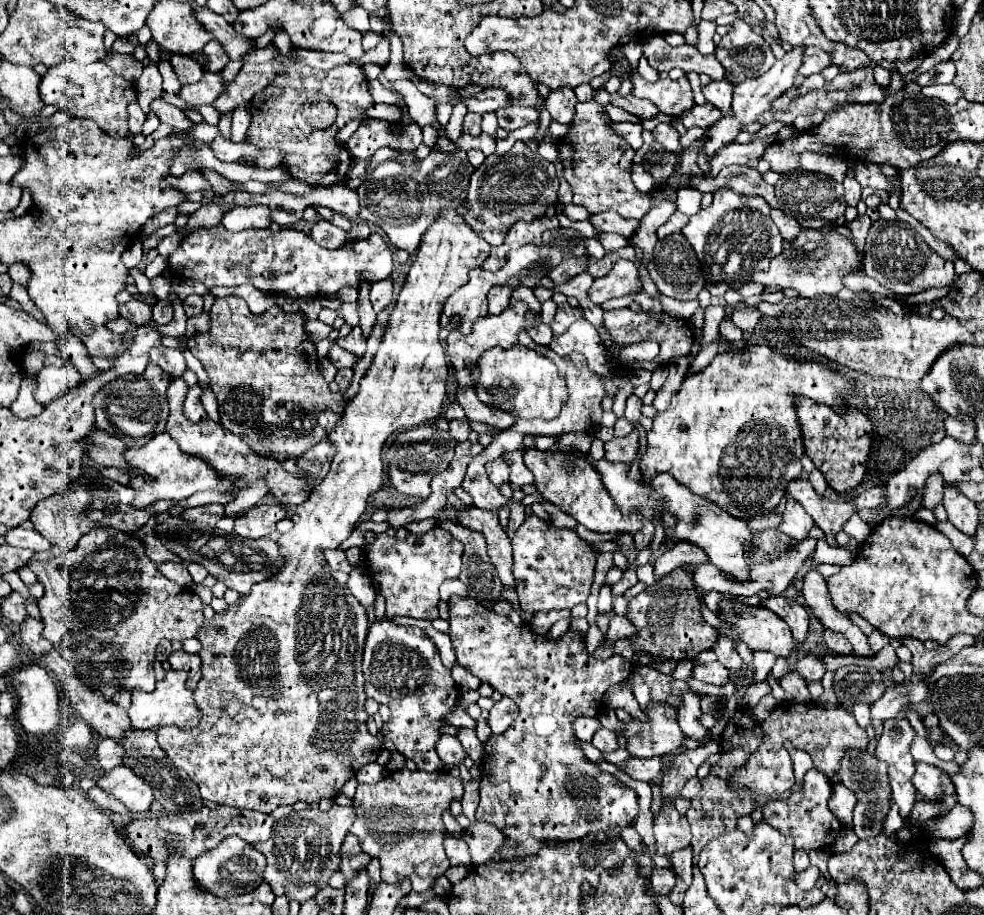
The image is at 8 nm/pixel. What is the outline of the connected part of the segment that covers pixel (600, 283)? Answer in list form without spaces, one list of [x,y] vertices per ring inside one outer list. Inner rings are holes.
[[[619,259],[605,277],[593,281],[589,289],[589,299],[595,305],[601,305],[609,299],[623,295],[637,295],[641,291],[643,291],[643,281],[637,275],[637,265],[633,261]]]

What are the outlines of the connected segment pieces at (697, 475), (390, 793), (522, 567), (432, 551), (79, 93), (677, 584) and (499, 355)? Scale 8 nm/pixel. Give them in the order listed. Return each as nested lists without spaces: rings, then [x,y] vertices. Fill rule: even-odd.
[[[747,345],[737,353],[717,355],[703,371],[683,379],[671,397],[671,405],[655,415],[641,469],[645,469],[647,479],[659,473],[673,475],[691,493],[709,499],[737,519],[767,515],[785,495],[787,483],[803,473],[801,457],[805,447],[795,411],[797,399],[807,397],[843,413],[847,411],[849,395],[855,395],[853,381],[815,359],[795,359],[771,351],[767,345]]]
[[[399,769],[385,779],[381,779],[377,785],[359,785],[357,793],[353,797],[353,807],[357,811],[357,821],[351,825],[351,835],[355,835],[361,843],[361,849],[369,857],[377,857],[381,863],[381,879],[387,883],[393,883],[397,877],[405,875],[413,883],[413,891],[427,891],[433,887],[433,881],[443,875],[451,865],[443,849],[443,837],[447,837],[447,831],[443,827],[443,813],[449,809],[451,801],[461,801],[465,793],[461,777],[455,777],[447,771],[409,771]]]
[[[529,513],[511,539],[515,559],[513,575],[517,581],[515,591],[519,597],[519,607],[527,613],[571,609],[587,601],[593,585],[595,555],[591,551],[591,545],[567,531],[551,529],[557,527],[541,521],[535,513]]]
[[[395,527],[381,533],[381,553],[369,551],[369,561],[377,567],[377,583],[381,595],[385,597],[385,617],[393,619],[399,615],[409,615],[417,619],[437,619],[439,617],[439,587],[447,579],[457,579],[461,569],[463,543],[455,539],[449,531],[433,527],[427,533],[407,533],[405,539],[397,539]]]
[[[65,59],[43,75],[39,95],[47,105],[55,105],[59,111],[69,113],[71,117],[91,119],[113,139],[123,139],[127,137],[127,105],[137,99],[134,83],[137,80],[130,81],[115,75],[113,69],[103,61],[81,65],[73,59]]]
[[[677,567],[673,573],[665,575],[663,579],[659,579],[655,583],[655,587],[649,587],[645,591],[641,591],[637,597],[633,597],[629,603],[627,603],[627,619],[635,625],[637,629],[637,635],[635,637],[629,637],[631,639],[631,647],[635,653],[649,653],[649,655],[659,655],[661,659],[673,659],[673,661],[679,661],[679,659],[695,659],[701,651],[705,649],[711,649],[717,641],[717,631],[715,627],[707,625],[699,613],[699,599],[697,599],[697,591],[693,589],[693,581],[689,577],[689,573],[683,569],[683,567]]]
[[[515,345],[509,351],[493,349],[483,353],[479,359],[479,369],[481,377],[475,385],[477,397],[491,407],[511,411],[515,417],[555,419],[563,409],[563,403],[567,403],[567,385],[565,379],[557,375],[555,363],[521,345]]]

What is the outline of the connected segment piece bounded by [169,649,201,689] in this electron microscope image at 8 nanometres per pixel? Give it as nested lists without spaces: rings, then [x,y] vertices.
[[[173,651],[169,655],[169,663],[171,669],[175,671],[187,671],[189,679],[187,679],[187,687],[195,689],[199,679],[201,679],[201,659],[197,653],[187,653],[187,651]]]

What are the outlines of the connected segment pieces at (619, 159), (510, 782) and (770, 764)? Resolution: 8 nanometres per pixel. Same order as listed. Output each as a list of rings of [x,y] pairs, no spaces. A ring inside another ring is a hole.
[[[597,101],[577,103],[575,117],[569,125],[569,133],[555,141],[559,163],[563,165],[563,177],[571,185],[573,203],[583,205],[589,213],[617,211],[621,217],[643,219],[651,209],[651,199],[647,193],[641,193],[631,181],[631,167],[635,151],[625,145],[625,139],[611,129],[611,119],[603,105]]]
[[[451,597],[449,599],[449,637],[453,641],[453,649],[455,649],[455,655],[457,655],[457,661],[461,667],[465,667],[467,671],[471,671],[475,677],[479,677],[483,683],[489,683],[495,691],[499,691],[501,695],[505,697],[511,697],[517,707],[519,707],[519,717],[515,719],[515,723],[501,735],[491,735],[487,741],[485,741],[485,749],[483,749],[483,771],[481,771],[481,799],[479,799],[479,805],[477,805],[477,819],[479,821],[487,821],[491,825],[495,825],[497,829],[501,829],[507,837],[507,843],[503,849],[499,849],[499,855],[503,857],[505,861],[517,861],[524,859],[526,856],[530,857],[536,855],[538,851],[543,847],[545,840],[559,839],[562,841],[572,841],[577,838],[582,838],[589,833],[596,833],[597,827],[629,827],[633,825],[633,821],[637,819],[639,815],[639,805],[637,805],[637,793],[633,789],[629,789],[625,783],[621,783],[615,775],[603,771],[599,765],[591,763],[583,749],[579,747],[577,743],[577,737],[575,737],[575,731],[573,731],[573,719],[577,717],[599,717],[601,713],[601,705],[605,705],[605,691],[611,687],[611,685],[617,685],[621,683],[625,677],[629,677],[631,673],[631,663],[629,661],[623,661],[623,657],[619,655],[611,655],[609,659],[595,659],[593,655],[585,653],[583,647],[581,647],[581,639],[577,635],[577,631],[573,629],[571,633],[565,633],[561,639],[557,641],[551,641],[547,639],[547,635],[537,635],[533,633],[531,629],[527,627],[517,627],[509,621],[509,617],[505,615],[497,615],[493,611],[487,611],[483,605],[479,605],[475,599],[471,597]]]
[[[787,703],[779,705],[775,709],[797,709],[797,711],[773,711],[769,719],[761,723],[763,729],[763,743],[759,749],[749,757],[747,761],[747,777],[737,777],[735,773],[735,783],[743,787],[751,787],[757,793],[767,793],[767,795],[783,795],[785,791],[791,789],[795,783],[793,779],[793,765],[789,759],[789,747],[807,751],[813,759],[813,765],[817,771],[825,773],[827,777],[835,777],[839,773],[839,761],[849,749],[867,749],[869,739],[865,731],[855,723],[855,717],[849,715],[845,709],[833,707],[833,709],[823,709],[817,703]]]

